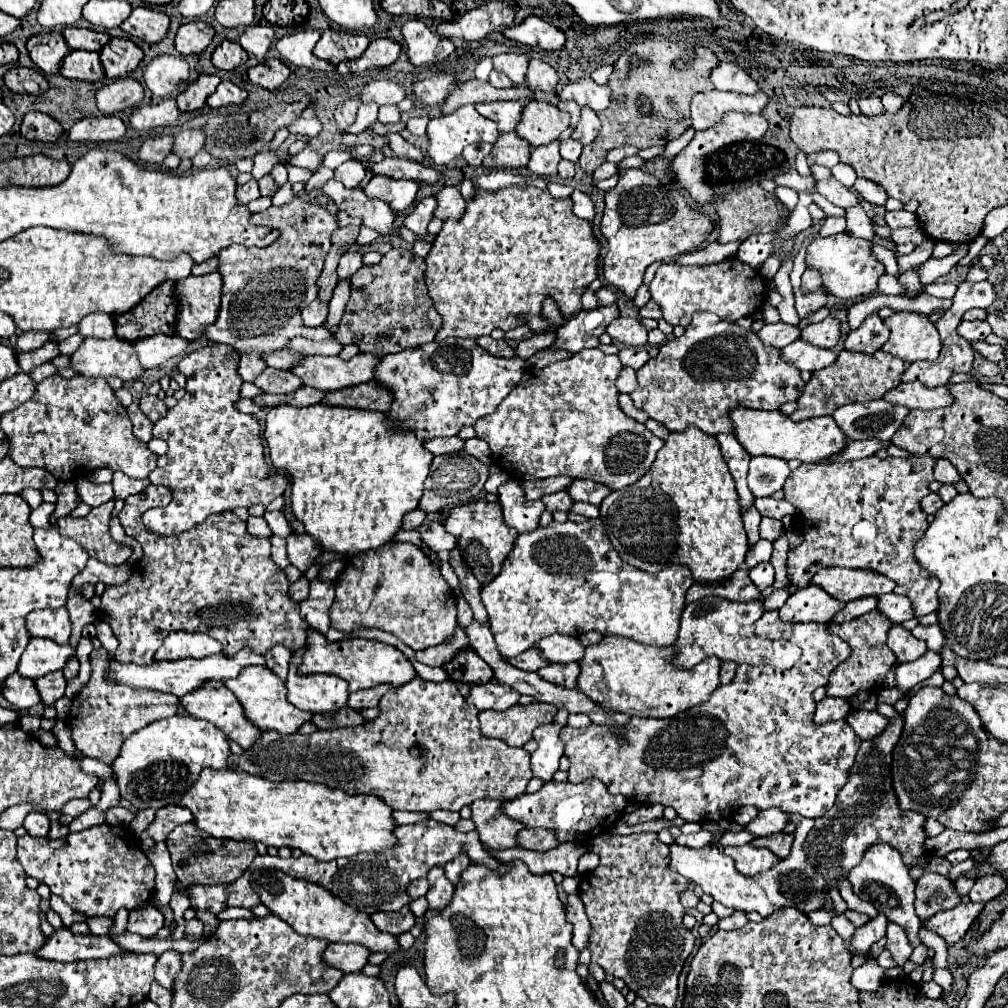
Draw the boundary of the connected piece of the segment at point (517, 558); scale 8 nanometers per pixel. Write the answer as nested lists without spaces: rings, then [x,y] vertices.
[[[597,518],[583,524],[551,522],[545,528],[539,526],[533,532],[519,534],[511,554],[501,566],[501,572],[491,582],[481,586],[481,600],[489,612],[489,628],[495,636],[497,650],[505,658],[517,658],[545,636],[581,636],[589,630],[597,630],[603,636],[625,636],[645,646],[671,646],[679,632],[685,592],[691,584],[691,574],[687,574],[685,566],[669,566],[659,572],[659,576],[641,574],[641,570],[627,566],[615,554],[603,524]]]

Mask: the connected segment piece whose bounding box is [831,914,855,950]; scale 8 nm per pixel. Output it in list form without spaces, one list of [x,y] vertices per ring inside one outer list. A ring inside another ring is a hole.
[[[835,914],[833,920],[831,920],[831,926],[845,938],[845,946],[851,950],[851,946],[849,946],[849,936],[851,936],[851,932],[855,932],[855,926],[853,926],[843,914]]]

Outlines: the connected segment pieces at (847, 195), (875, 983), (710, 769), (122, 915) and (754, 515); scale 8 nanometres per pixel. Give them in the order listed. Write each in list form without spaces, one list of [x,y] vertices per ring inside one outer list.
[[[831,178],[831,180],[819,180],[817,182],[817,192],[823,194],[825,198],[829,198],[829,202],[833,202],[835,206],[841,206],[843,210],[859,204],[857,194],[853,190],[845,188],[843,184],[839,184],[835,178]]]
[[[871,958],[861,968],[855,968],[851,982],[861,992],[877,992],[877,988],[885,982],[885,974],[883,974],[883,968]]]
[[[777,610],[765,612],[755,622],[755,636],[791,640],[801,646],[803,654],[789,670],[775,670],[771,666],[739,666],[735,678],[727,686],[719,686],[707,702],[677,714],[675,718],[631,718],[625,728],[625,744],[619,744],[605,726],[565,726],[559,736],[565,744],[565,756],[571,762],[569,780],[579,784],[587,778],[599,778],[611,794],[621,794],[635,804],[671,806],[679,818],[689,822],[731,820],[737,810],[747,804],[759,810],[775,806],[809,818],[823,816],[847,782],[849,768],[853,766],[861,740],[857,742],[859,736],[855,736],[847,720],[815,726],[813,692],[827,684],[835,666],[851,656],[851,648],[839,636],[829,634],[825,624],[783,622]]]
[[[119,910],[119,914],[113,918],[113,926],[109,928],[109,934],[111,932],[119,932],[119,934],[127,934],[127,921],[129,912],[127,910]]]
[[[755,506],[749,510],[749,514],[743,516],[745,532],[747,532],[747,538],[749,538],[749,548],[753,548],[761,538],[759,536],[759,520],[761,520],[761,514],[755,510]]]

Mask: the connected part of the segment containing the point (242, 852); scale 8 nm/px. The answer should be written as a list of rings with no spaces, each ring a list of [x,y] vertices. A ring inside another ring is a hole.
[[[187,822],[177,826],[167,836],[167,848],[173,858],[173,870],[177,874],[177,880],[187,888],[191,882],[199,884],[221,884],[231,882],[243,874],[243,870],[249,868],[253,858],[257,856],[255,842],[235,842],[227,838],[213,838],[199,830],[195,822]],[[195,848],[207,848],[205,852],[195,852]]]

